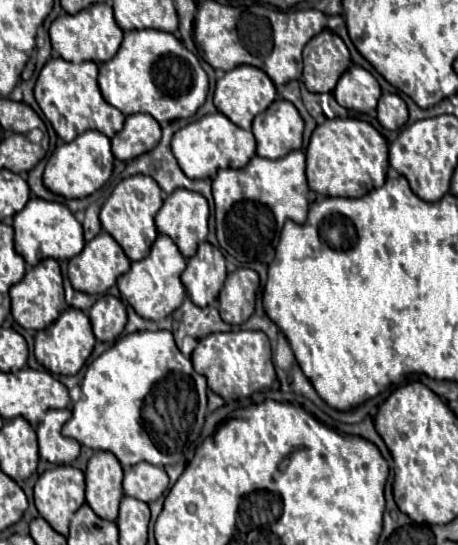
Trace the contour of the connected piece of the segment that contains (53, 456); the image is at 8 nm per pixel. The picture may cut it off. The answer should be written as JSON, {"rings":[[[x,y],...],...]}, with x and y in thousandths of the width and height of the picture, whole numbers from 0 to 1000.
{"rings":[[[116,750],[98,761],[94,776],[81,783],[90,842],[124,853],[151,853],[168,842],[177,817],[164,806],[133,798],[133,783],[151,765],[155,750]]]}

